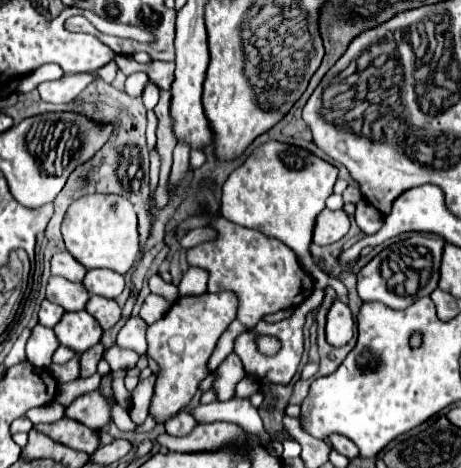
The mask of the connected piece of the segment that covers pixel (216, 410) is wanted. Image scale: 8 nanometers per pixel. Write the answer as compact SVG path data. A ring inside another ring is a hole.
M231 399L231 401L213 401L209 405L199 405L191 409L197 423L213 423L213 421L227 421L239 425L243 431L257 435L263 439L263 445L269 443L269 434L264 429L263 422L257 409L251 401L245 399Z

